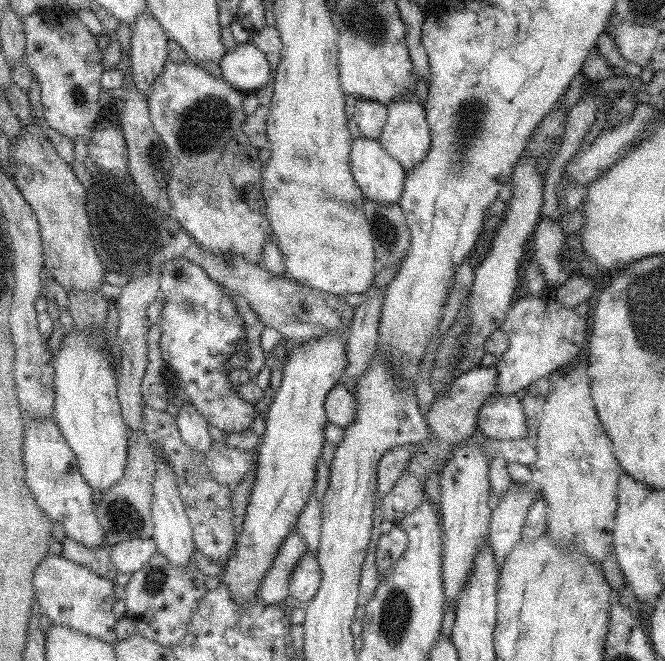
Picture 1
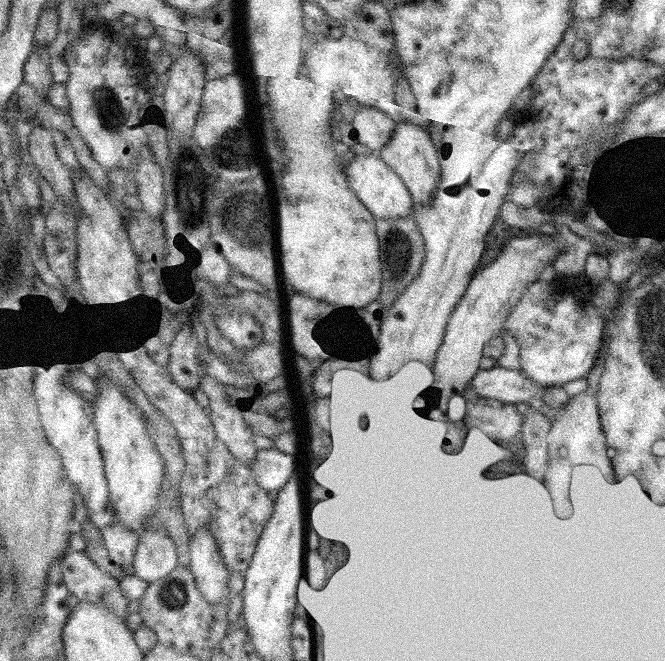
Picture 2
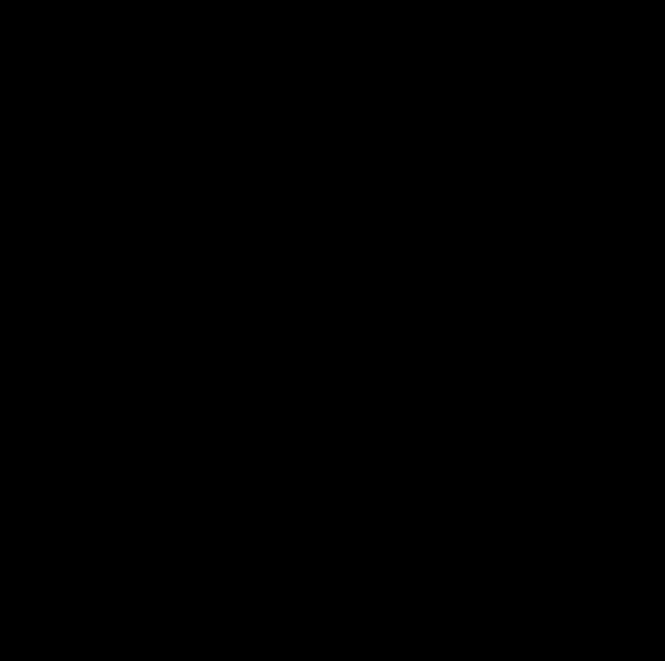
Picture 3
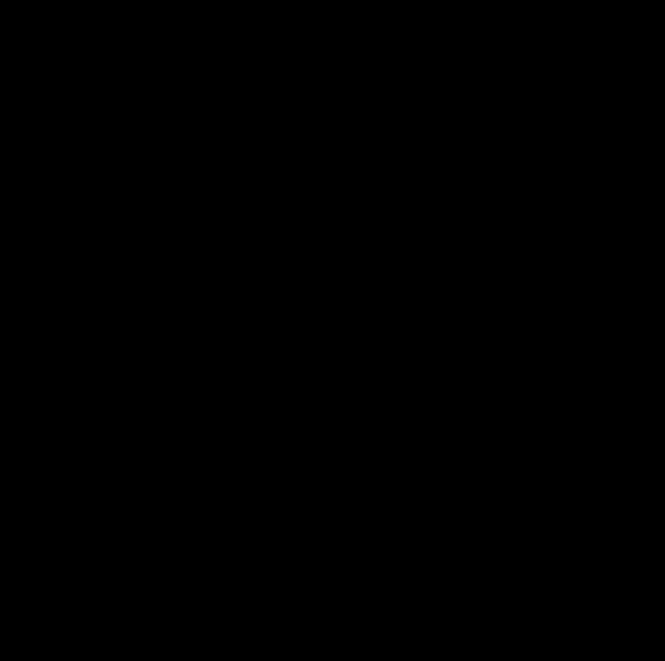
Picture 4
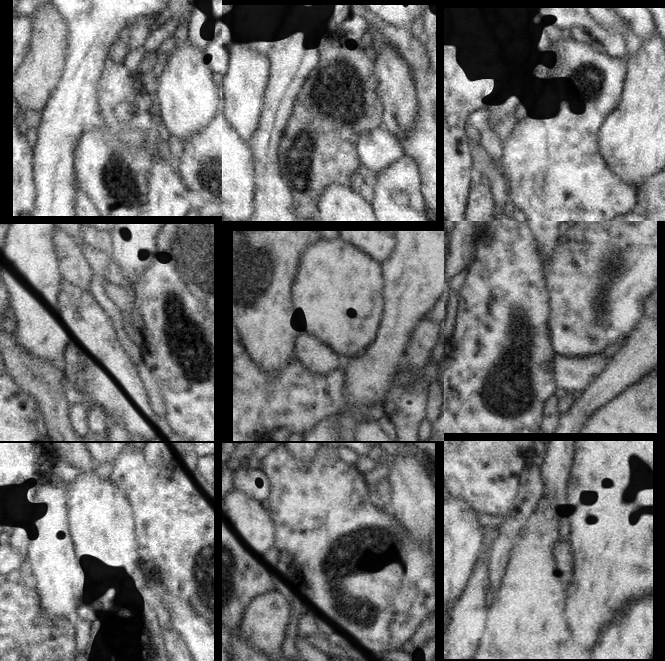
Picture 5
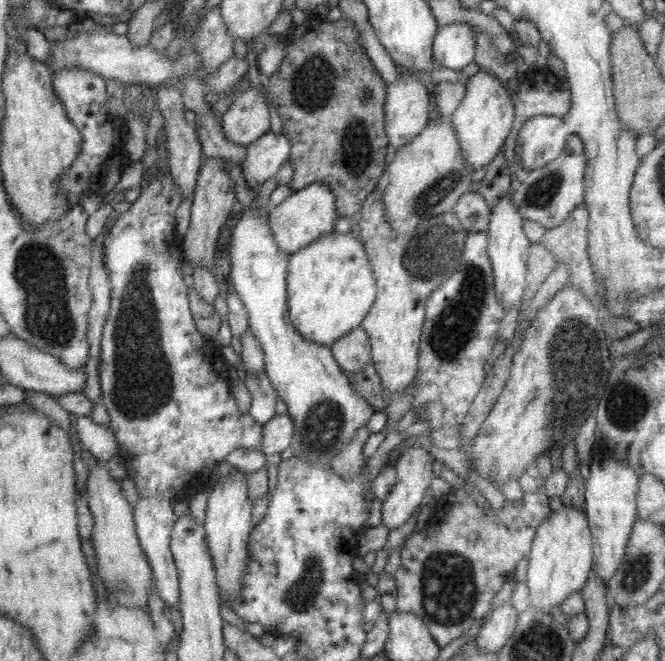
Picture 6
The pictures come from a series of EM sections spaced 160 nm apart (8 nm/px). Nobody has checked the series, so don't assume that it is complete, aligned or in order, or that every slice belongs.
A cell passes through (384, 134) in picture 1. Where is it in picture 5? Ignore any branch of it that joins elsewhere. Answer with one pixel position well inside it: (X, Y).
(417, 273)

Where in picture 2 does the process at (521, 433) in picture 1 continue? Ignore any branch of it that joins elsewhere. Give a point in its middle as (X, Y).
(487, 420)

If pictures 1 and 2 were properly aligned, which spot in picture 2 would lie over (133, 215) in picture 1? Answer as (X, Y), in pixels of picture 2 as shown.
(162, 219)

